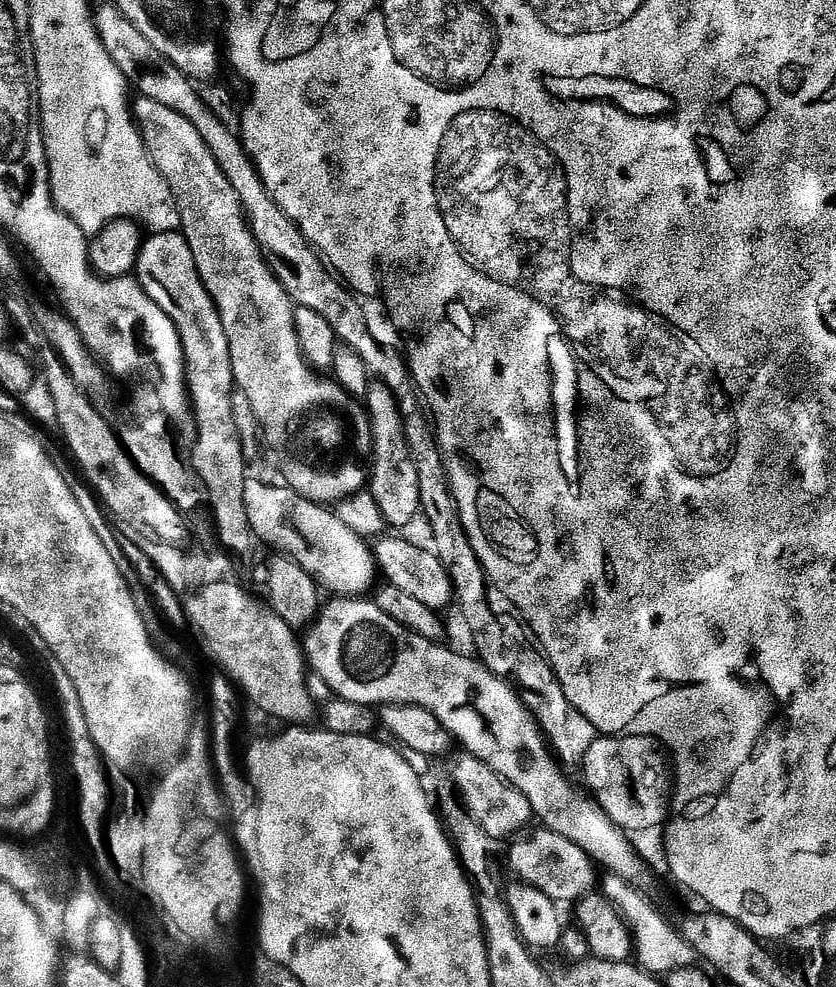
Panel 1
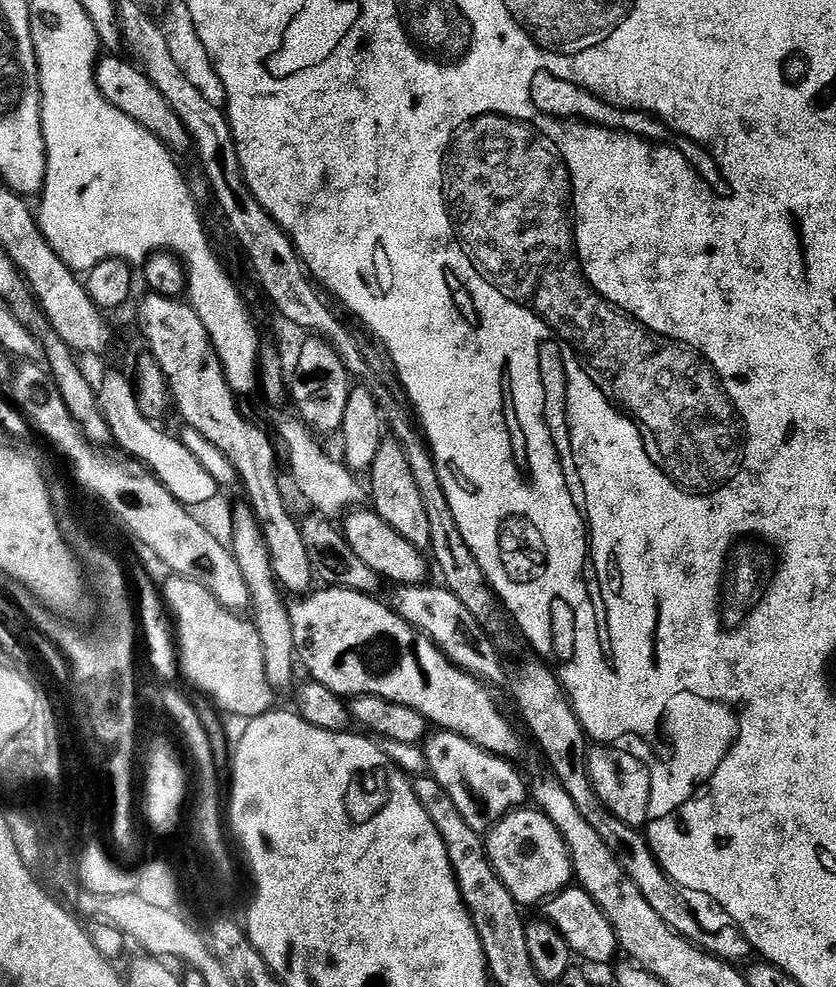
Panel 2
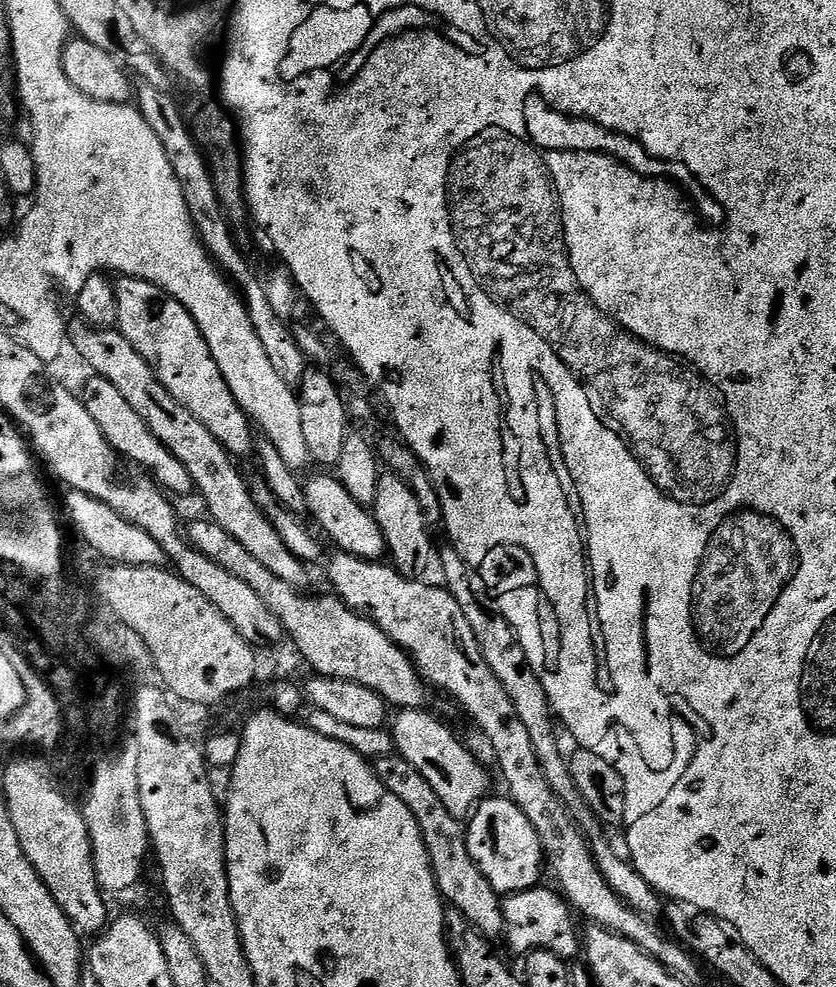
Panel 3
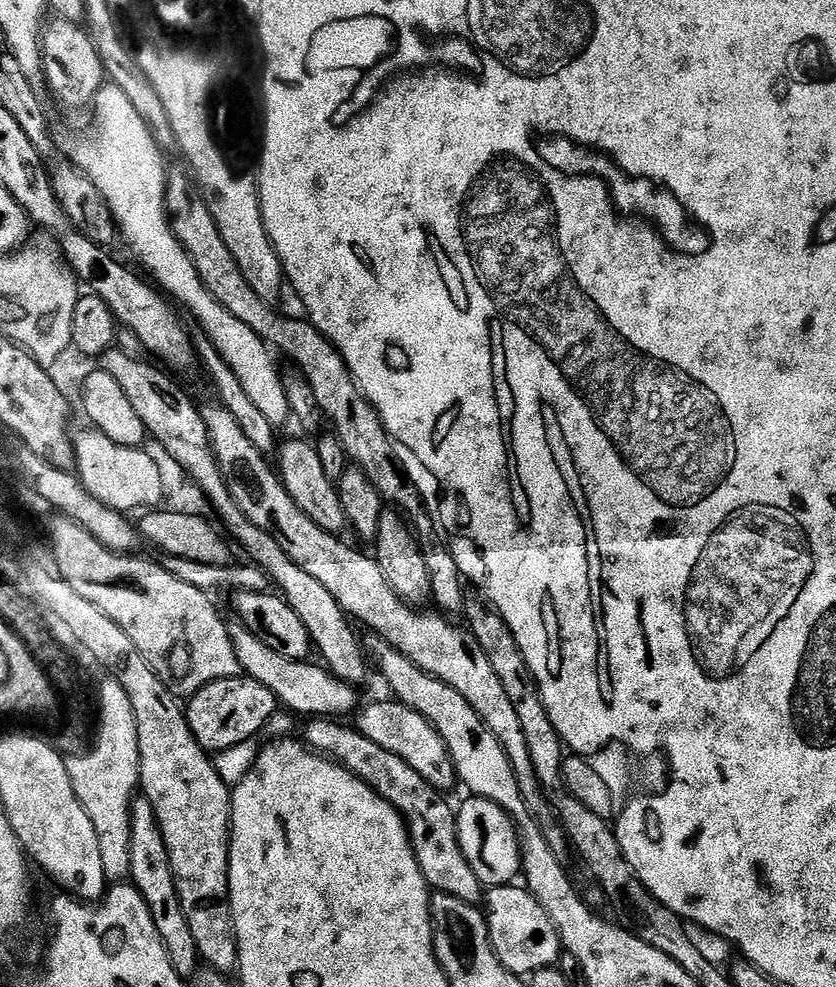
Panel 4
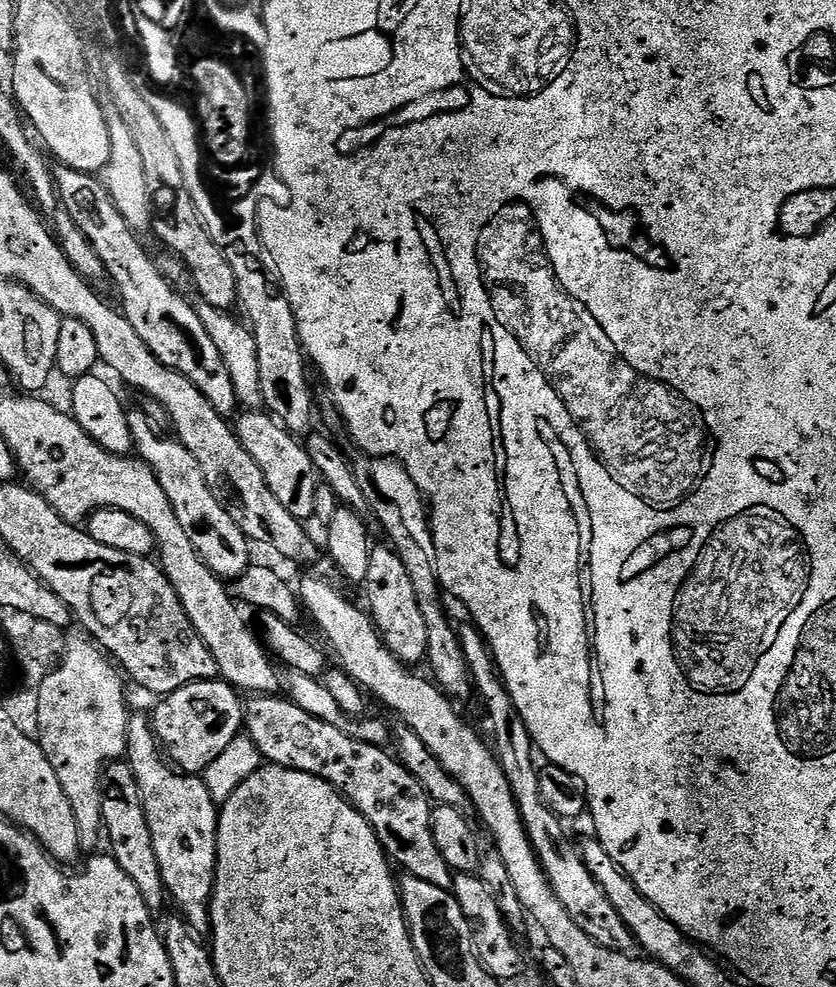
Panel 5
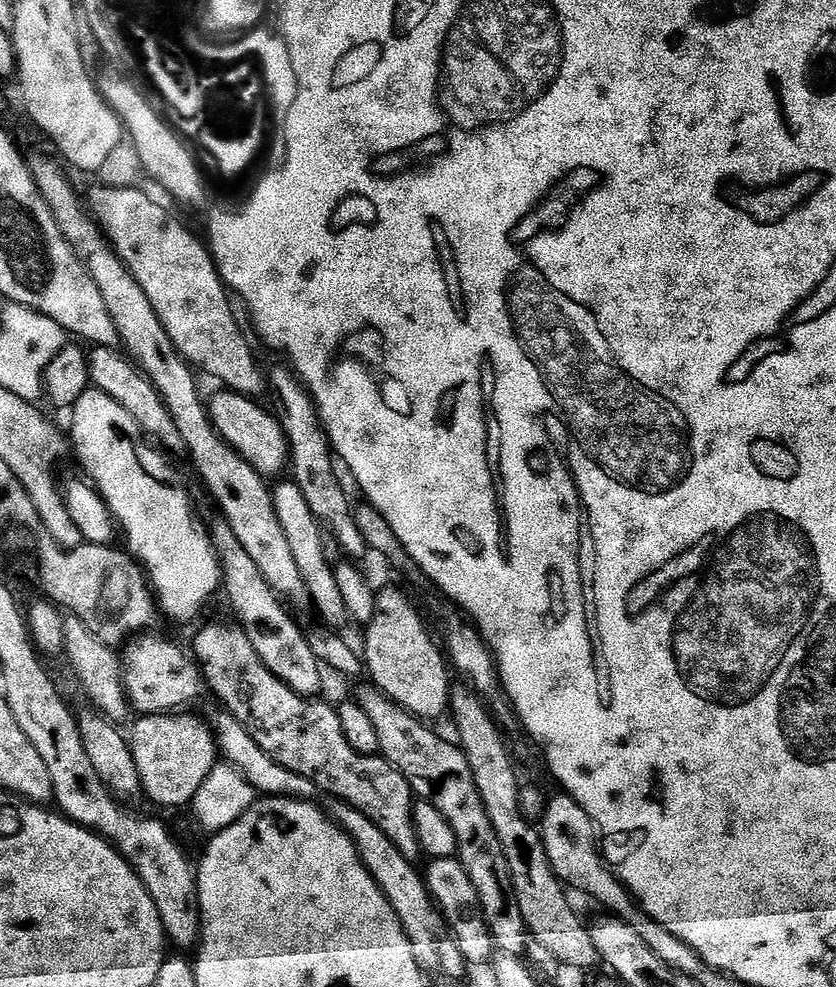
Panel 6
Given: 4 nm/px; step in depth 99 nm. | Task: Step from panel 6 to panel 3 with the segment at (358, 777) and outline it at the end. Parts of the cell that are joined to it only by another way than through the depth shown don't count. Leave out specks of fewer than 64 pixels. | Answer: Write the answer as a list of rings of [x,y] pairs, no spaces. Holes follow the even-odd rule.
[[[399,756],[384,759],[380,764],[377,763],[376,769],[380,775],[384,776],[387,788],[402,802],[406,802],[407,808],[419,822],[424,832],[424,840],[429,849],[441,895],[457,911],[462,912],[468,923],[477,928],[485,939],[495,940],[494,938],[498,937],[501,939],[507,931],[504,902],[501,893],[490,885],[489,880],[474,862],[468,848],[467,829],[461,819],[450,814],[450,810],[434,792],[430,782],[423,778],[414,766]]]

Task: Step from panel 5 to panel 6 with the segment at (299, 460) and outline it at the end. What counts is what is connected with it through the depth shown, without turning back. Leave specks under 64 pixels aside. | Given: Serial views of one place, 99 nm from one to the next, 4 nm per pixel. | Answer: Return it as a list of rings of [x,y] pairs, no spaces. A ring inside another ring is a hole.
[[[220,390],[220,393],[210,400],[210,419],[221,440],[244,460],[255,472],[265,478],[276,476],[285,471],[289,463],[288,440],[279,420],[271,411],[267,412],[257,401],[250,396],[241,396],[231,390]],[[284,464],[284,466],[283,466]]]

